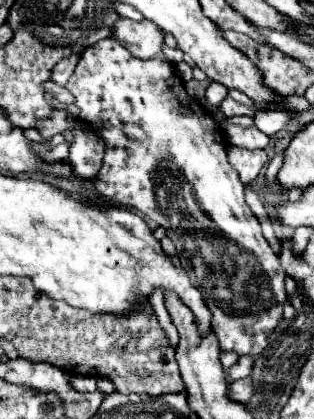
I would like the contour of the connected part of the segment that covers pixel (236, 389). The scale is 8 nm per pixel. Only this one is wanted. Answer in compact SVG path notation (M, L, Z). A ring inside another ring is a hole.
M248 377L244 379L238 379L238 381L232 381L230 385L230 401L236 401L236 403L244 403L252 397L254 389L252 389L252 381Z

